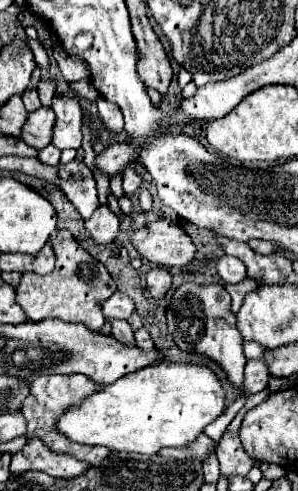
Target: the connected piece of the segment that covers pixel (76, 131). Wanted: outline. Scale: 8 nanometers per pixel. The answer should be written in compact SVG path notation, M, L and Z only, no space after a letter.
M54 94L50 110L56 114L56 124L52 128L52 144L60 150L78 150L82 144L82 108L78 100L68 94Z

